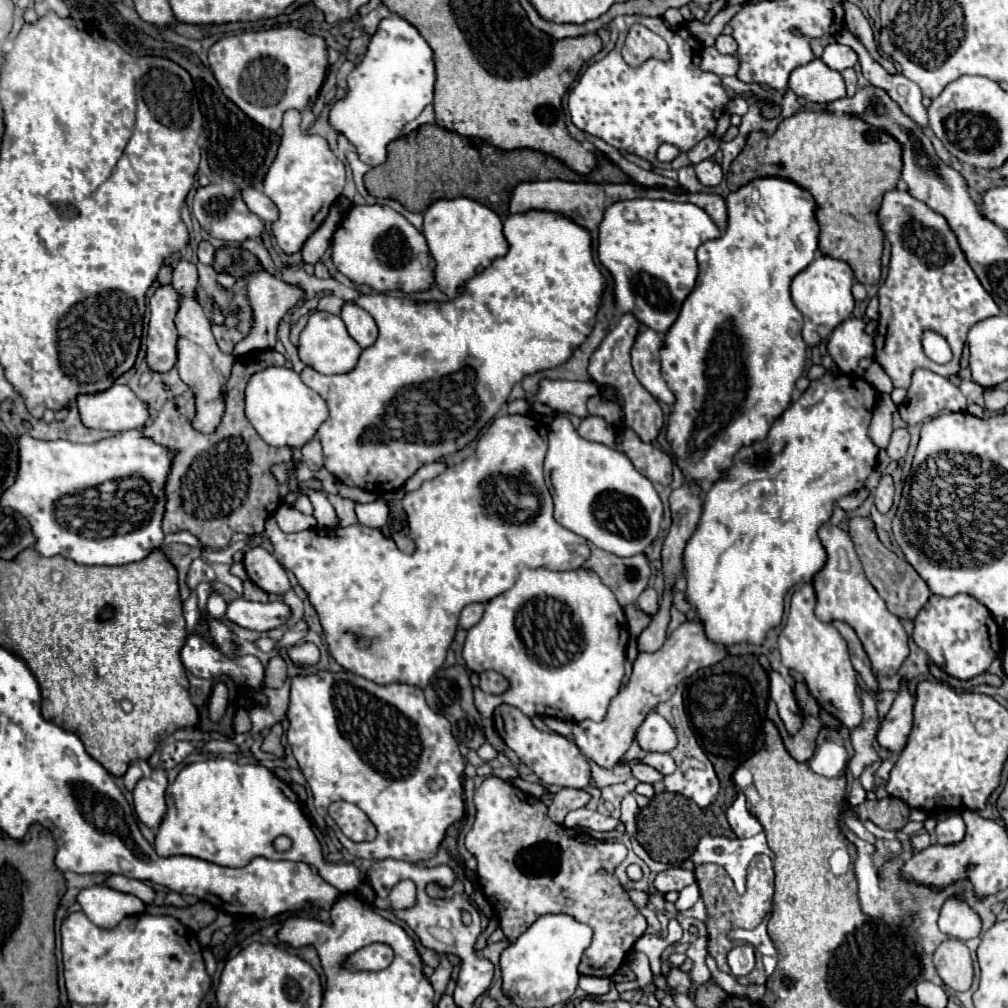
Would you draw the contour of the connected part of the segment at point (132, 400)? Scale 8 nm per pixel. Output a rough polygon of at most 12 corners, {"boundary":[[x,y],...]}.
{"boundary":[[127,385],[77,395],[81,423],[141,429],[147,407]]}

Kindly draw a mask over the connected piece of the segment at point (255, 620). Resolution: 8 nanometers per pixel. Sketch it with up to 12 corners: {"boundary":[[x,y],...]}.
{"boundary":[[237,599],[227,619],[253,631],[271,631],[291,615],[283,601]]}

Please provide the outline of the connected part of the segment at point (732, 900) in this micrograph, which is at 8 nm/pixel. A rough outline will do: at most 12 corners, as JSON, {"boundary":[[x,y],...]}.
{"boundary":[[751,861],[739,895],[719,865],[695,869],[707,951],[729,971],[731,929],[755,929],[773,905],[773,861]]}

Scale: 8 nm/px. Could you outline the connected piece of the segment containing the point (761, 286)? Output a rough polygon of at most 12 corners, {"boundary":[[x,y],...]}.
{"boundary":[[729,193],[665,333],[667,441],[697,485],[765,439],[804,373],[793,277],[817,201]]}

